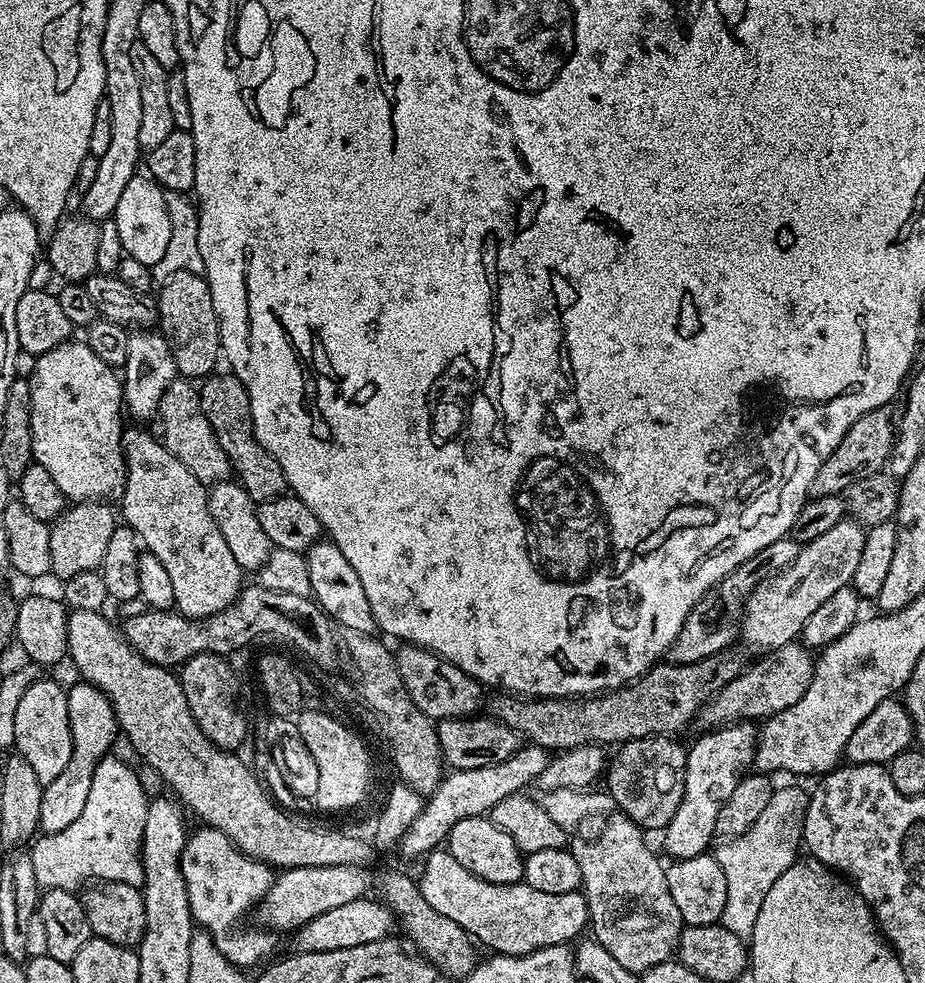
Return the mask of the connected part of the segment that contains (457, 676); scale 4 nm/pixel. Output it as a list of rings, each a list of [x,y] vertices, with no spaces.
[[[405,643],[394,652],[396,665],[402,674],[402,682],[414,698],[414,704],[422,714],[426,714],[434,722],[441,720],[459,720],[471,717],[480,708],[480,692],[482,686],[470,674],[466,674],[458,666],[443,660],[435,652],[418,648],[414,644]]]

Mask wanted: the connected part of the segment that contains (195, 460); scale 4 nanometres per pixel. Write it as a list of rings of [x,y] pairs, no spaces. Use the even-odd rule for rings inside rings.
[[[177,378],[170,382],[170,386],[166,386],[160,402],[159,419],[160,428],[164,431],[164,447],[178,458],[178,462],[182,462],[182,466],[186,466],[186,470],[190,470],[190,474],[194,474],[194,478],[198,478],[205,486],[229,479],[232,463],[226,458],[206,414],[202,414],[200,389],[191,379]]]

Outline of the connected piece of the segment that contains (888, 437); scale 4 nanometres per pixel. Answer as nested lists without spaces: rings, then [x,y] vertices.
[[[887,407],[870,410],[870,414],[862,414],[862,418],[858,418],[858,422],[854,422],[854,426],[846,430],[846,438],[838,442],[834,454],[830,454],[830,458],[826,458],[826,462],[822,462],[822,467],[818,469],[812,483],[812,496],[839,496],[847,492],[850,486],[854,486],[854,482],[885,471],[897,433],[894,416],[892,418],[888,411]]]

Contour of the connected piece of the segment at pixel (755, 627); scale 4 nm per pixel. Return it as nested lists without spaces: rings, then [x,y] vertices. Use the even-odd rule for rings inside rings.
[[[845,518],[834,526],[834,530],[803,545],[798,558],[789,568],[783,568],[777,576],[764,580],[752,591],[744,604],[739,639],[744,639],[745,646],[755,654],[773,652],[776,648],[793,643],[803,630],[806,618],[810,618],[810,614],[814,614],[814,610],[818,610],[826,598],[851,585],[867,537],[865,525]]]

